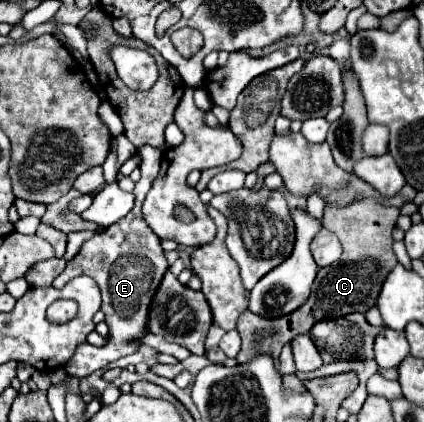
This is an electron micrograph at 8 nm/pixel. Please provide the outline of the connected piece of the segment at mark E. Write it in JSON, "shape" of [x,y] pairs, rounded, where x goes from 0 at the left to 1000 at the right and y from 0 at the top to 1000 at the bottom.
{"shape":[[[351,344],[328,348],[323,363],[333,367],[333,386],[328,386],[333,419],[311,453],[318,464],[314,495],[281,528],[267,528],[243,552],[224,552],[210,571],[200,571],[191,595],[167,618],[158,618],[153,642],[125,666],[125,680],[144,685],[177,652],[215,652],[238,687],[238,735],[248,742],[248,756],[276,756],[276,794],[267,789],[262,808],[252,813],[252,846],[210,846],[210,855],[196,855],[196,846],[167,846],[163,860],[153,865],[153,879],[186,898],[215,889],[229,874],[248,874],[248,865],[257,865],[262,855],[295,846],[304,836],[318,836],[328,827],[323,803],[347,789],[342,770],[347,770],[351,718],[366,694],[361,685],[380,671],[384,647],[399,633],[384,609],[380,566],[356,547],[356,538],[333,509],[333,486],[356,443],[356,429],[375,410],[384,363],[370,358],[370,348],[351,348]]]}

